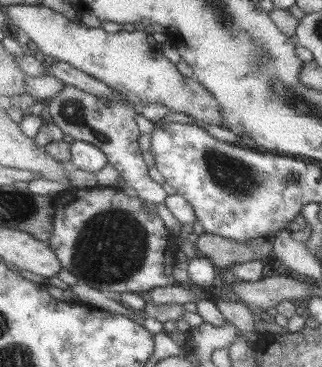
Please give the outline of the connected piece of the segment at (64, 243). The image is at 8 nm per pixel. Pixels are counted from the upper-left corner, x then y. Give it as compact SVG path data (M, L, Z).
M95 186L90 189L75 188L75 196L65 194L59 200L51 248L58 252L65 269L74 272L86 283L103 292L149 292L157 287L181 284L173 277L181 239L165 226L157 213L147 211L145 200L125 188Z

